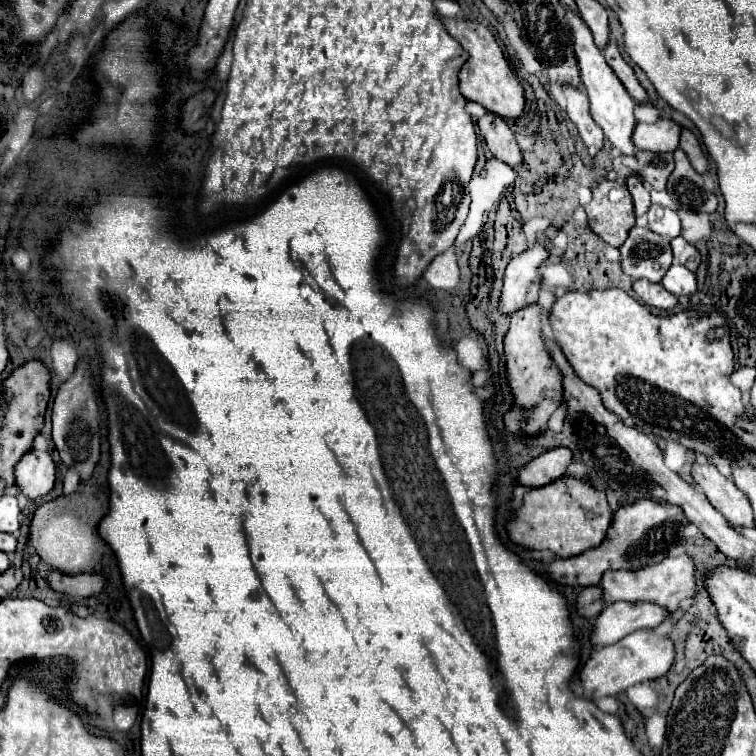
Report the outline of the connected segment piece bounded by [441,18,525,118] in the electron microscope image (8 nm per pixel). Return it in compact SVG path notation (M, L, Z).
M441 18L445 30L463 46L463 50L469 54L467 62L459 70L459 90L465 98L479 102L485 110L503 116L503 118L517 118L523 112L525 98L523 88L515 76L515 72L509 68L495 36L489 28L485 28L479 22L467 20L467 18Z

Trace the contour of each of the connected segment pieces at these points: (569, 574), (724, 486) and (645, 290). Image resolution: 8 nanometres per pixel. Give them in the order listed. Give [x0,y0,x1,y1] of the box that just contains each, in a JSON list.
[[547,498,687,620],[691,462,753,526],[633,280,677,310]]

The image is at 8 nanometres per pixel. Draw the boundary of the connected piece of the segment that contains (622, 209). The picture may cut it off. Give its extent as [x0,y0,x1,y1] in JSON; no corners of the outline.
[585,180,635,248]

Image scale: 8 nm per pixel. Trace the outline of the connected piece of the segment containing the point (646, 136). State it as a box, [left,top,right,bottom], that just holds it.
[633,118,679,152]

